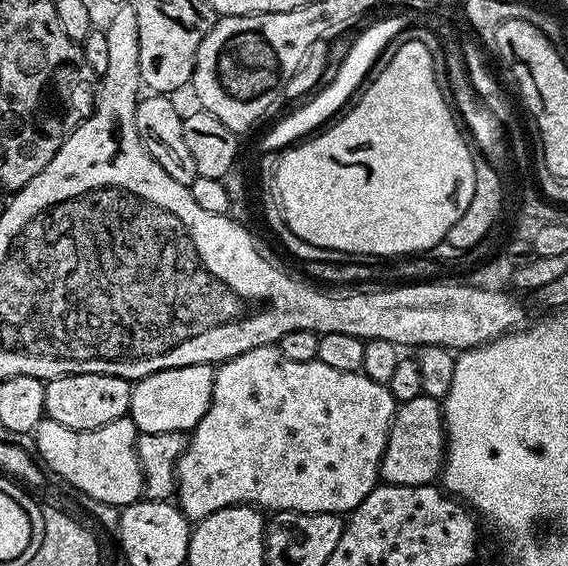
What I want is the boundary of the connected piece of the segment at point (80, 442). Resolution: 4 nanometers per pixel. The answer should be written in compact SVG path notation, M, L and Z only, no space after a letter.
M45 417L35 432L36 454L39 459L41 454L40 462L50 472L53 470L62 479L62 484L87 493L90 500L97 502L98 499L101 503L110 503L114 509L120 509L138 502L143 495L141 466L137 456L138 434L137 426L129 417L86 431L67 429L67 425L59 425L59 421Z

